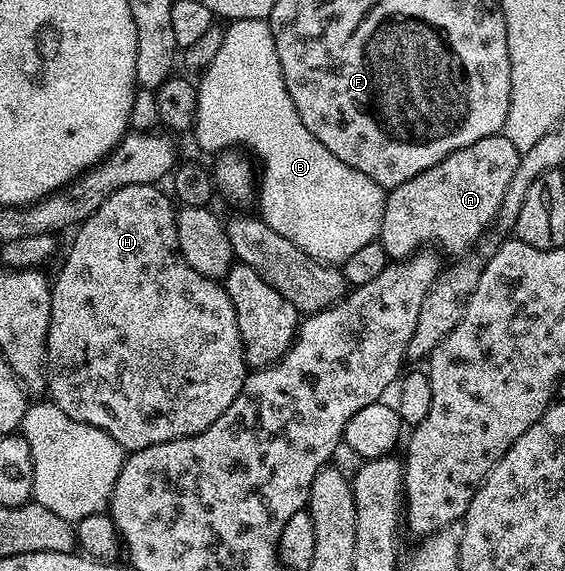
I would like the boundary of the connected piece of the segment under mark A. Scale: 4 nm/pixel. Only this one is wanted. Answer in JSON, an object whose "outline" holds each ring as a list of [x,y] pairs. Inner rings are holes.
{"outline":[[[503,134],[478,138],[462,150],[454,150],[430,170],[422,170],[385,195],[378,242],[393,261],[407,260],[425,246],[449,252],[452,258],[471,253],[468,251],[483,238],[484,231],[493,227],[519,161],[519,150]]]}

